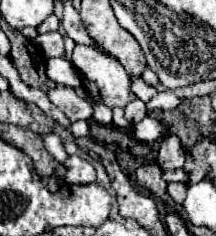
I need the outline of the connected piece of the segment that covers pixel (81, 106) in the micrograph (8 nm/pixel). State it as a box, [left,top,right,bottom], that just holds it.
[47,85,93,121]

